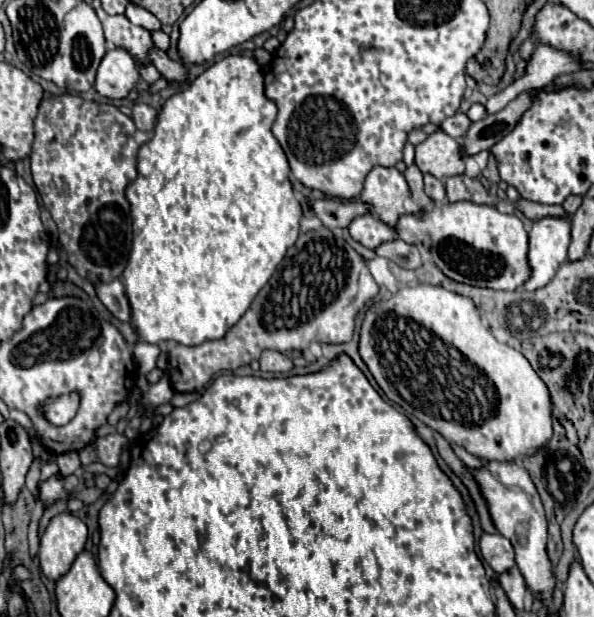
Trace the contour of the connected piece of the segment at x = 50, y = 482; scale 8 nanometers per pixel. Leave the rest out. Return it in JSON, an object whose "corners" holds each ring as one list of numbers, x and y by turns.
{"corners":[[61,473,49,477,47,481,37,483,37,497,45,503,45,507,49,507,51,503,55,503,59,499,67,499,67,495,69,493,63,487,63,475]]}

